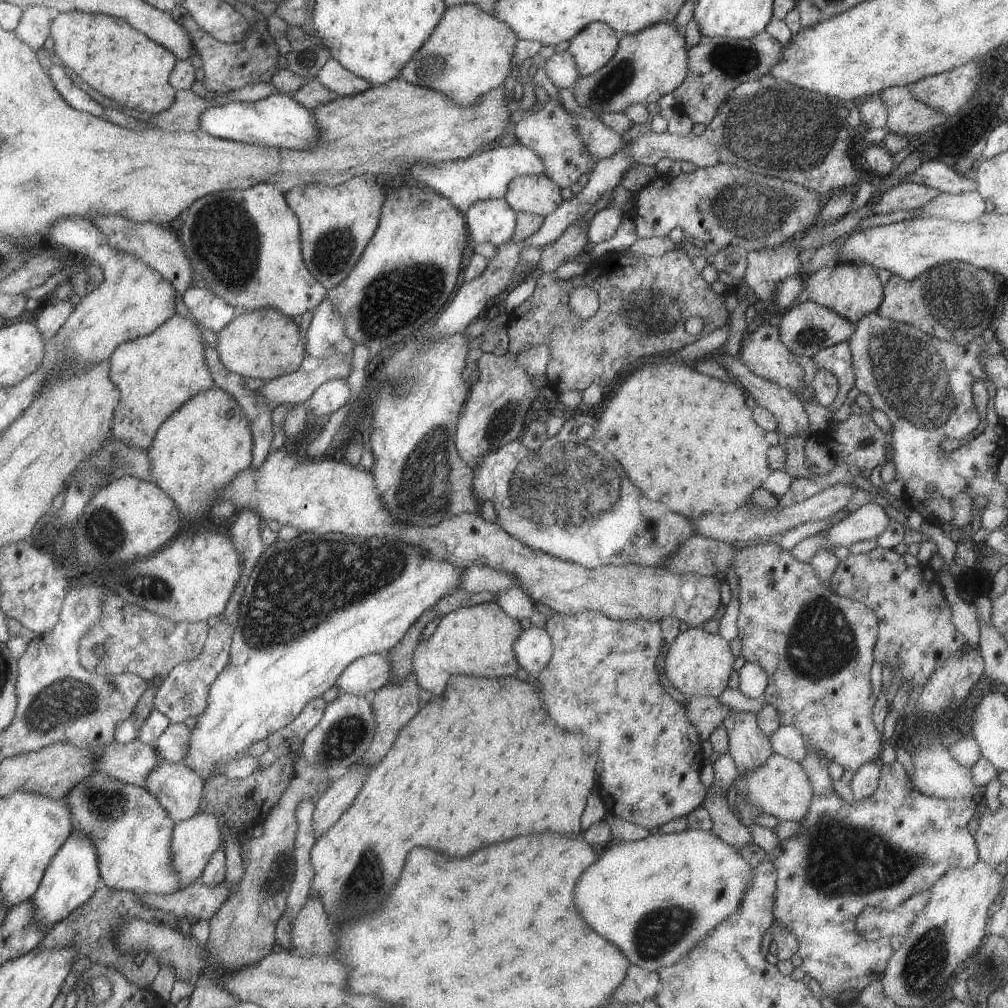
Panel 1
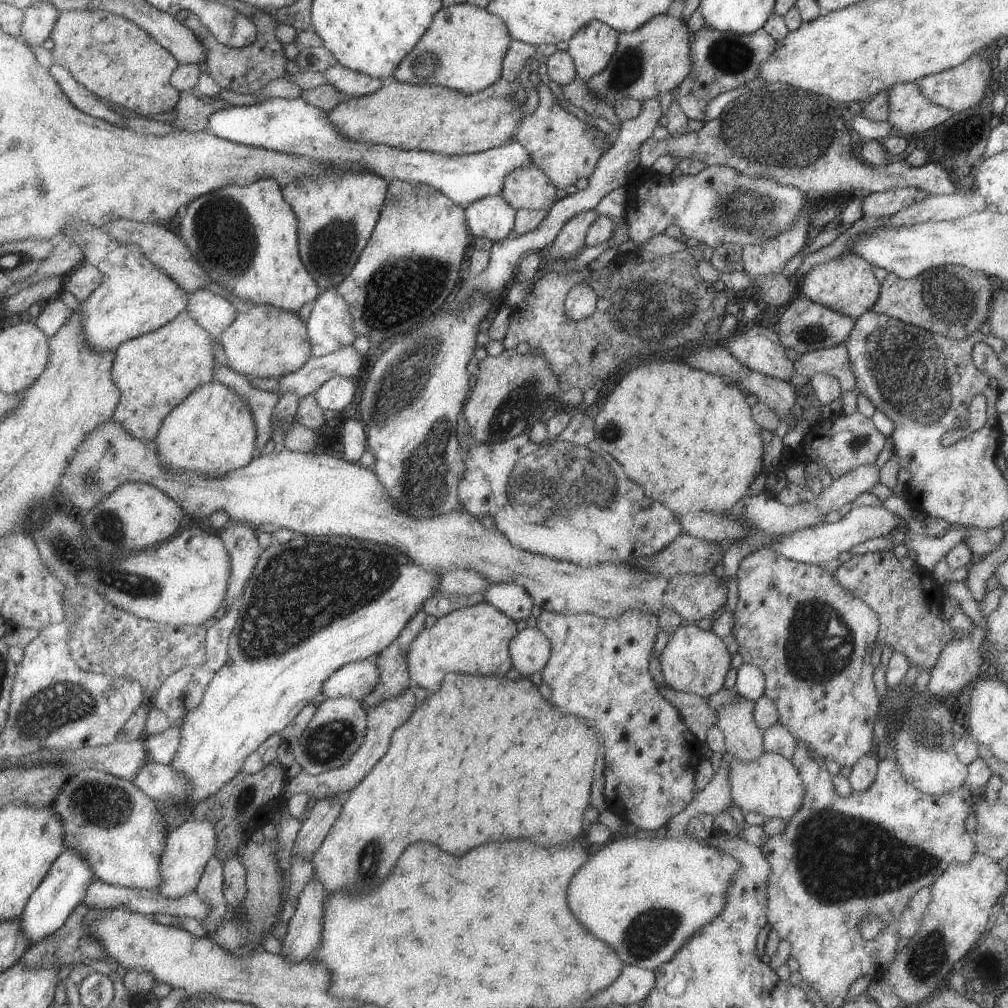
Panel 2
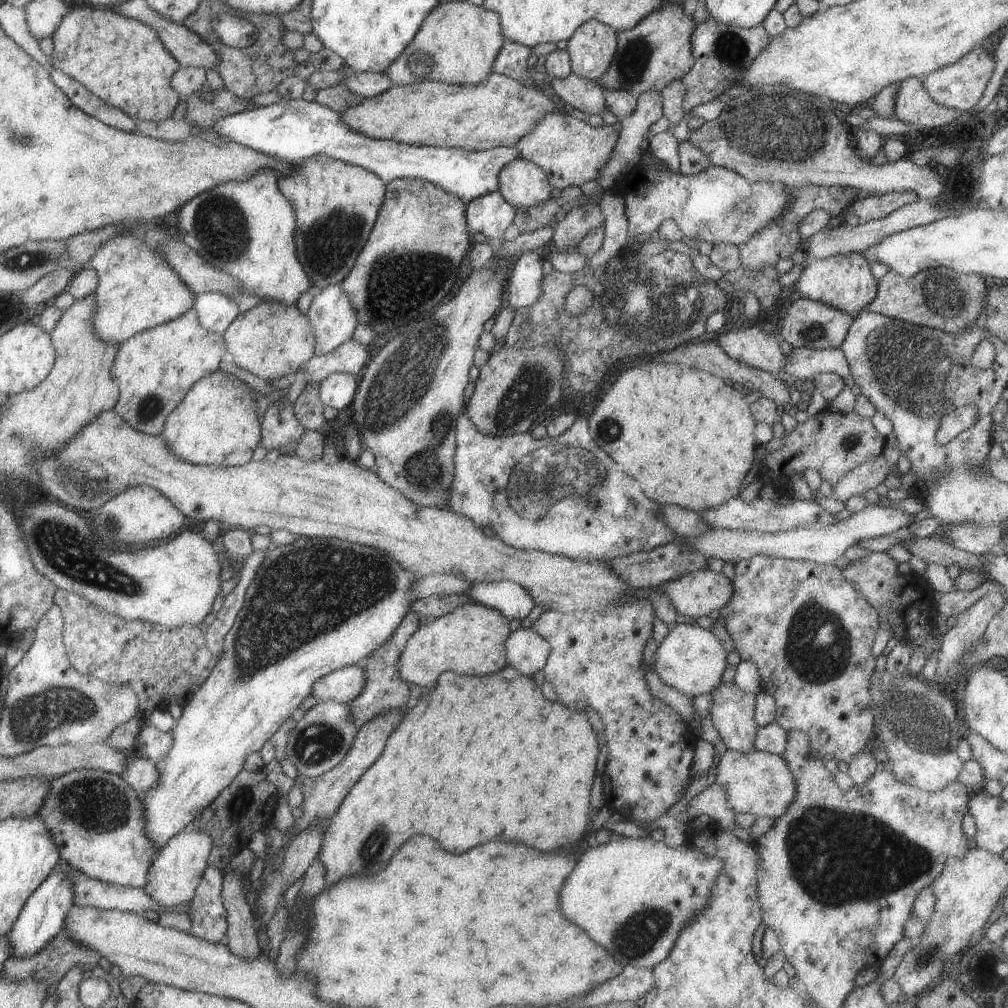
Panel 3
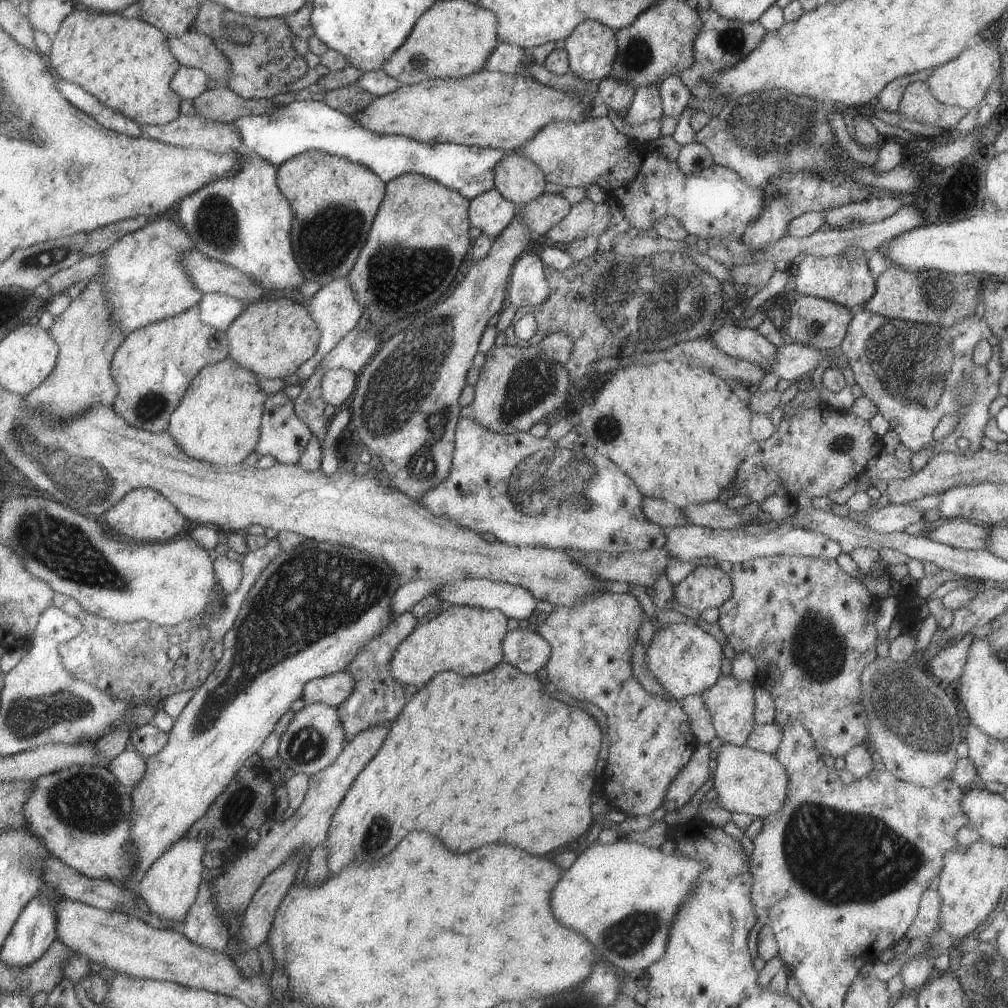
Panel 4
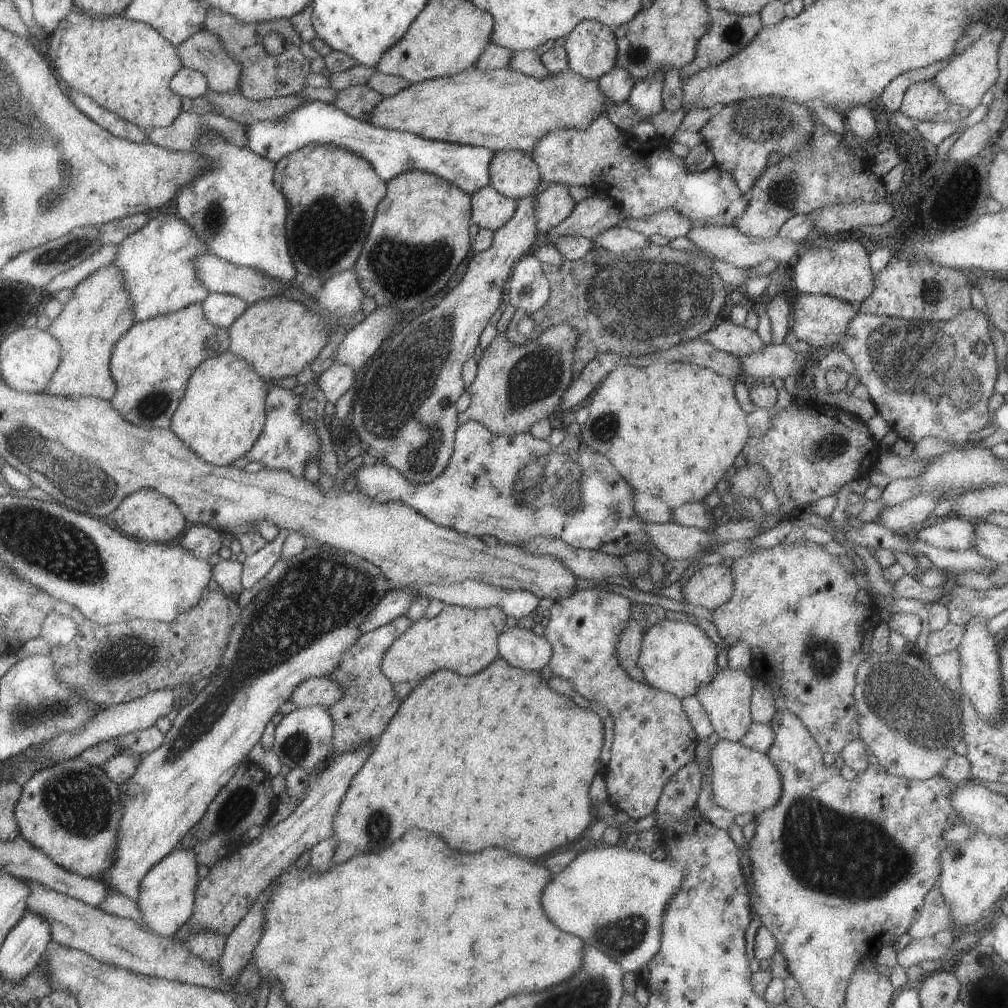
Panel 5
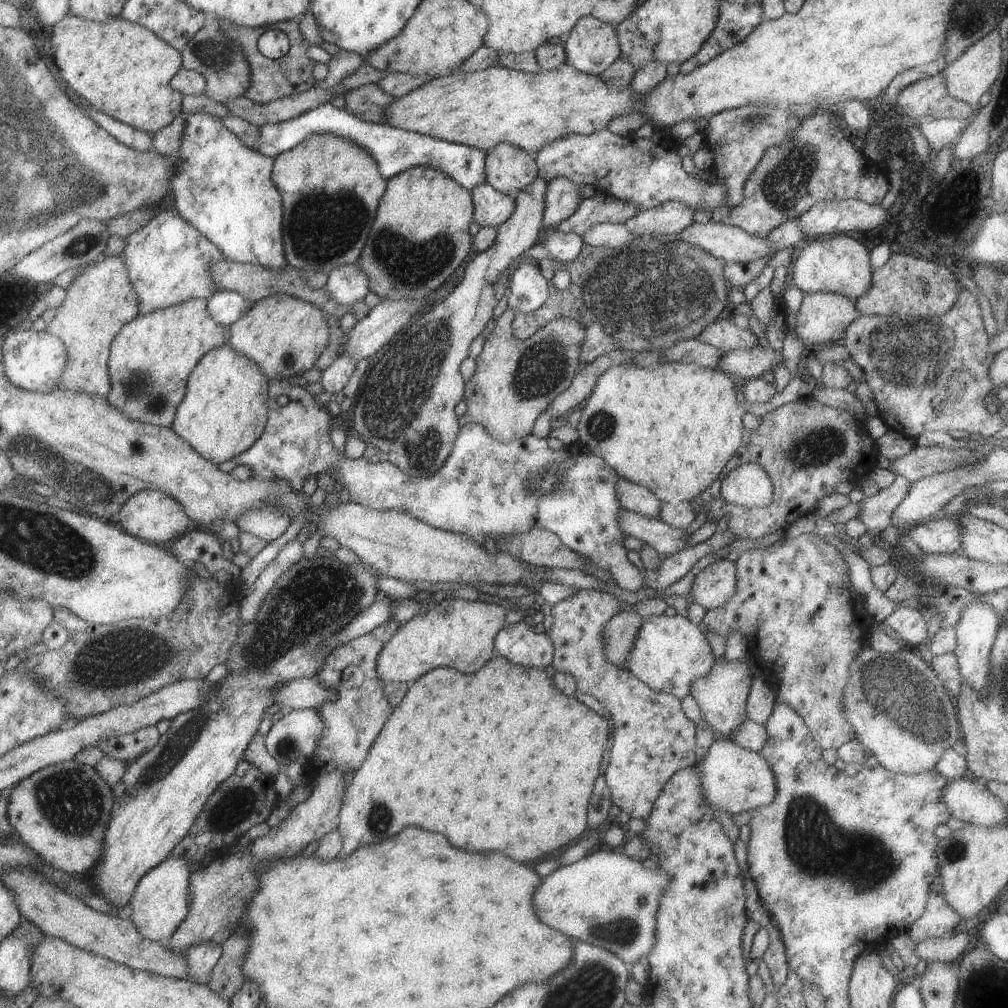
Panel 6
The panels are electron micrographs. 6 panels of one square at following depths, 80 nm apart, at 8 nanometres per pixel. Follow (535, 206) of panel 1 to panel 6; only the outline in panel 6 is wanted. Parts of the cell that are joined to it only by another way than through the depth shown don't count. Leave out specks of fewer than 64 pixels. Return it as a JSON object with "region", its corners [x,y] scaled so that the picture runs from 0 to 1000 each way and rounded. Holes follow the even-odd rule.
{"region":[[[495,142],[482,150],[481,180],[491,188],[510,192],[533,177],[530,154],[505,142]]]}

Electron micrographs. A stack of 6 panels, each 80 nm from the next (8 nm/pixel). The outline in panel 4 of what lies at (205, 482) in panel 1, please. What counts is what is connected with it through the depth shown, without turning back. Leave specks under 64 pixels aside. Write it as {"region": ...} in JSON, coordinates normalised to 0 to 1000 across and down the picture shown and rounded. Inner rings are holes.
{"region":[[[225,353],[219,359],[201,363],[201,366],[193,371],[178,402],[170,409],[165,429],[186,453],[209,460],[238,460],[252,448],[257,437],[263,397],[264,391],[255,382],[253,371],[239,365]]]}

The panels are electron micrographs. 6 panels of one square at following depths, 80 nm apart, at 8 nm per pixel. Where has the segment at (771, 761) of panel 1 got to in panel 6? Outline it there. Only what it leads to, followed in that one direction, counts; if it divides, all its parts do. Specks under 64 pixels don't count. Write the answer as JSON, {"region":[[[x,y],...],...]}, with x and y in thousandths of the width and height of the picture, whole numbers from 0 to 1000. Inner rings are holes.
{"region":[[[723,732],[707,735],[694,757],[688,762],[692,766],[698,794],[711,805],[730,809],[759,800],[769,790],[769,773],[759,753],[749,745],[731,740]]]}

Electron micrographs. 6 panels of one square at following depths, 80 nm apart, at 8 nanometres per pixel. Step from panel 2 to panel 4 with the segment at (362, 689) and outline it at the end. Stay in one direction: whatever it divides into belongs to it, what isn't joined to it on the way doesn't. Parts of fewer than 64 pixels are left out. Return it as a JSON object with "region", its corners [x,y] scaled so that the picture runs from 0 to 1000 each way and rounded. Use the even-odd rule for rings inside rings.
{"region":[[[343,666],[307,675],[301,681],[299,693],[304,698],[316,696],[334,701],[350,687],[350,673]]]}

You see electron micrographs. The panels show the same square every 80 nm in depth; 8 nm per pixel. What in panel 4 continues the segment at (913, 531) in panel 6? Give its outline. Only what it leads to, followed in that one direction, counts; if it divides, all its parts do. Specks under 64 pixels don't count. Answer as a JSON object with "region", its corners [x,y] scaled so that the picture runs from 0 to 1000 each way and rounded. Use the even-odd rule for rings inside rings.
{"region":[[[958,515],[938,516],[920,530],[922,536],[954,546],[975,546],[979,542],[980,523]]]}

